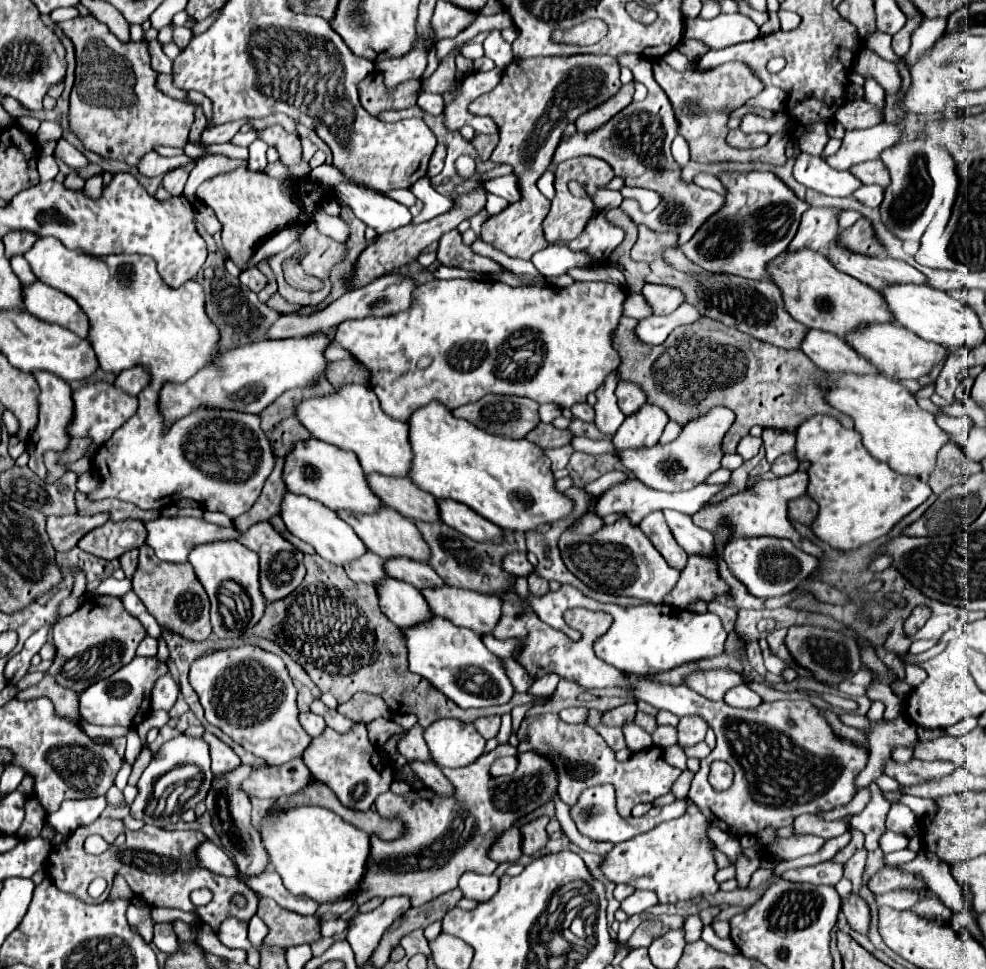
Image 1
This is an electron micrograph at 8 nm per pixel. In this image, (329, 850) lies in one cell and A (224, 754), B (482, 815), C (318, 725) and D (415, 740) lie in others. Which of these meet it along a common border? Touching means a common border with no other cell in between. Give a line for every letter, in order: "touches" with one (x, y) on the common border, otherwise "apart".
A: apart
B: touches (366, 867)
C: apart
D: apart

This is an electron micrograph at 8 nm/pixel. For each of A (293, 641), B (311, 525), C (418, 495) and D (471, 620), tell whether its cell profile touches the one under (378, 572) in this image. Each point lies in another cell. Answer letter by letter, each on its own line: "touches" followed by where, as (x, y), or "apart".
A: touches (356, 581)
B: touches (356, 559)
C: apart
D: apart

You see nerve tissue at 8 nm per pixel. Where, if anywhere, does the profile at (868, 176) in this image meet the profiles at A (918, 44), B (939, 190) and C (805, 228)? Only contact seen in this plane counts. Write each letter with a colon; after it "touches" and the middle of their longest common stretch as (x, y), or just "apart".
A: apart
B: touches (886, 170)
C: apart

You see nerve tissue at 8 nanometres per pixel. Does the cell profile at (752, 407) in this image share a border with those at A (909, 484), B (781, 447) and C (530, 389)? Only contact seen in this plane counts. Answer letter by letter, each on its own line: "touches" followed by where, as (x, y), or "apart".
A: touches (825, 414)
B: touches (778, 429)
C: touches (615, 347)

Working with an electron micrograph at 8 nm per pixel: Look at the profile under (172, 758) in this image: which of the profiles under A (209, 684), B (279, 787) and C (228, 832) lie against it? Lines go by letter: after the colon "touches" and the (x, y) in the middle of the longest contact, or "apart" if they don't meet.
A: apart
B: apart
C: touches (209, 788)

